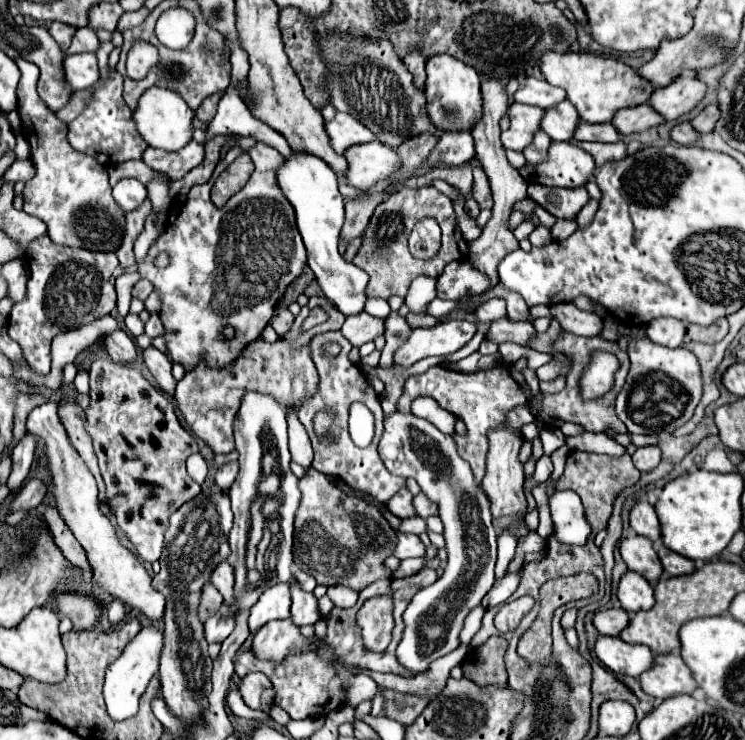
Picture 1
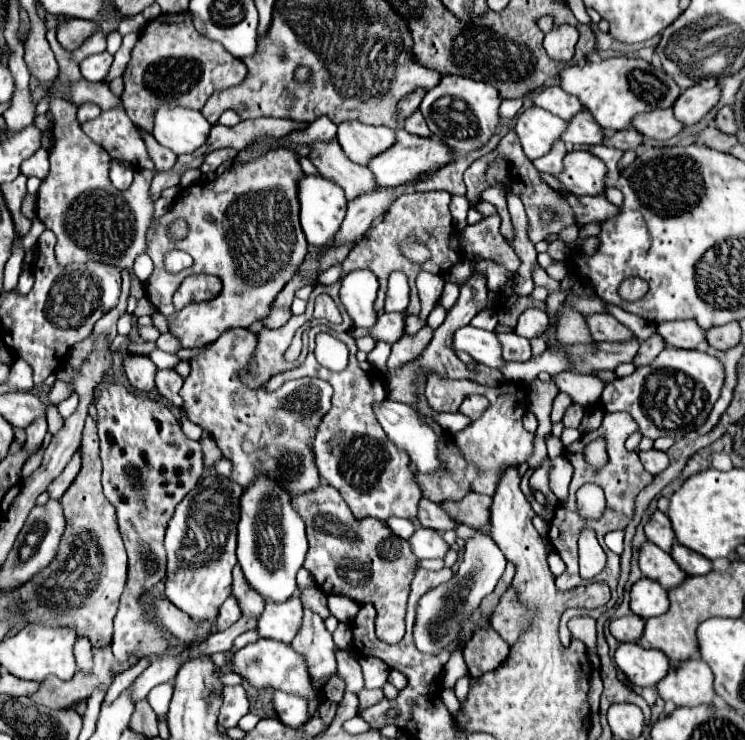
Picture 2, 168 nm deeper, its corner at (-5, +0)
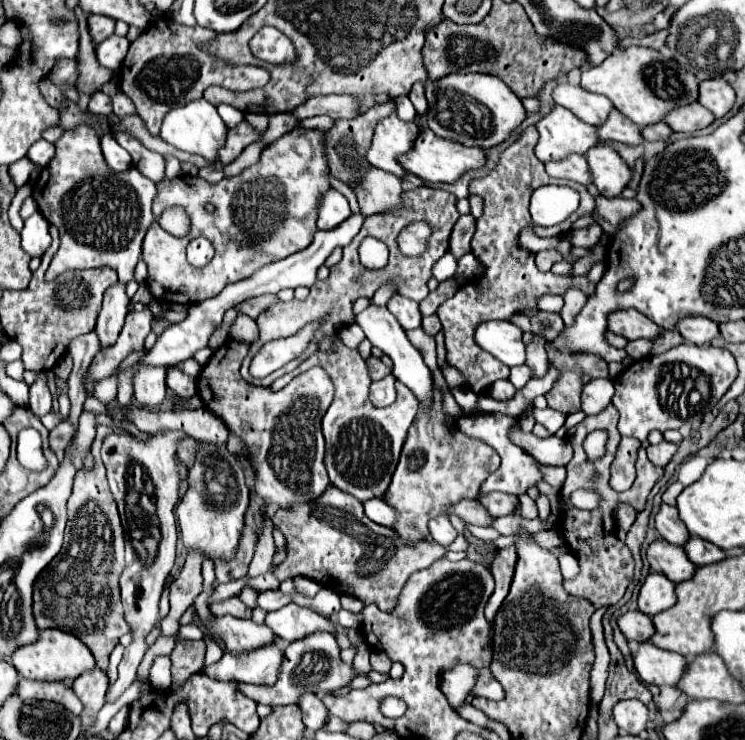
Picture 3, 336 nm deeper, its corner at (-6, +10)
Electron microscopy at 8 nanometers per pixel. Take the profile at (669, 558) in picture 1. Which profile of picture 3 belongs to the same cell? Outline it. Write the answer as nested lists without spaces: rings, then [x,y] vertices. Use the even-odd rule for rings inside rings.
[[[690,536],[690,540],[684,544],[684,550],[688,554],[688,558],[696,564],[696,566],[706,566],[706,564],[714,564],[726,558],[724,550],[716,548],[714,544],[708,544],[706,540],[700,540],[698,536]]]

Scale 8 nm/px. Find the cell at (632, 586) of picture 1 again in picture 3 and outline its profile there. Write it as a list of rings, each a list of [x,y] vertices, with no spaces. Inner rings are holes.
[[[648,574],[638,592],[638,608],[650,618],[662,610],[672,608],[676,604],[674,586],[676,584],[670,582],[664,574]]]

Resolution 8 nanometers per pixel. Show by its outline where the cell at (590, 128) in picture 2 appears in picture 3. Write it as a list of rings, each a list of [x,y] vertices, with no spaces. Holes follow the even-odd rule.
[[[618,110],[608,114],[608,122],[596,126],[596,132],[602,142],[624,142],[624,144],[642,144],[640,126],[632,126],[628,118],[624,118]]]

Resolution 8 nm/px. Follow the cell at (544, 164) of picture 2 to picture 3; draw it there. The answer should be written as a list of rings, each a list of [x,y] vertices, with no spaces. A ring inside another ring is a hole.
[[[580,154],[566,156],[564,160],[550,160],[544,166],[546,166],[546,172],[554,178],[570,178],[584,186],[590,184],[590,172],[588,172],[586,158]]]

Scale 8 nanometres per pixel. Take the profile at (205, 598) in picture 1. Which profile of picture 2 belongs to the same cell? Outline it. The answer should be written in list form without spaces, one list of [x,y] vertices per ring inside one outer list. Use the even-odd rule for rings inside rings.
[[[231,596],[223,602],[223,606],[219,608],[219,616],[217,616],[217,628],[219,630],[227,630],[231,624],[235,624],[241,618],[241,610],[237,600]]]

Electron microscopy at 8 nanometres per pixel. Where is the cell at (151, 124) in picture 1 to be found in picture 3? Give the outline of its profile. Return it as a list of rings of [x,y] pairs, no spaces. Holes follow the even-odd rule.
[[[200,98],[200,100],[194,100],[194,102],[186,104],[186,106],[172,108],[164,116],[160,136],[162,136],[162,140],[166,140],[168,144],[172,144],[178,150],[184,150],[184,152],[190,152],[190,154],[200,154],[200,156],[204,156],[208,160],[216,160],[218,158],[216,150],[224,144],[226,130],[228,128],[222,122],[222,118],[218,116],[216,106],[212,106],[208,100]]]

